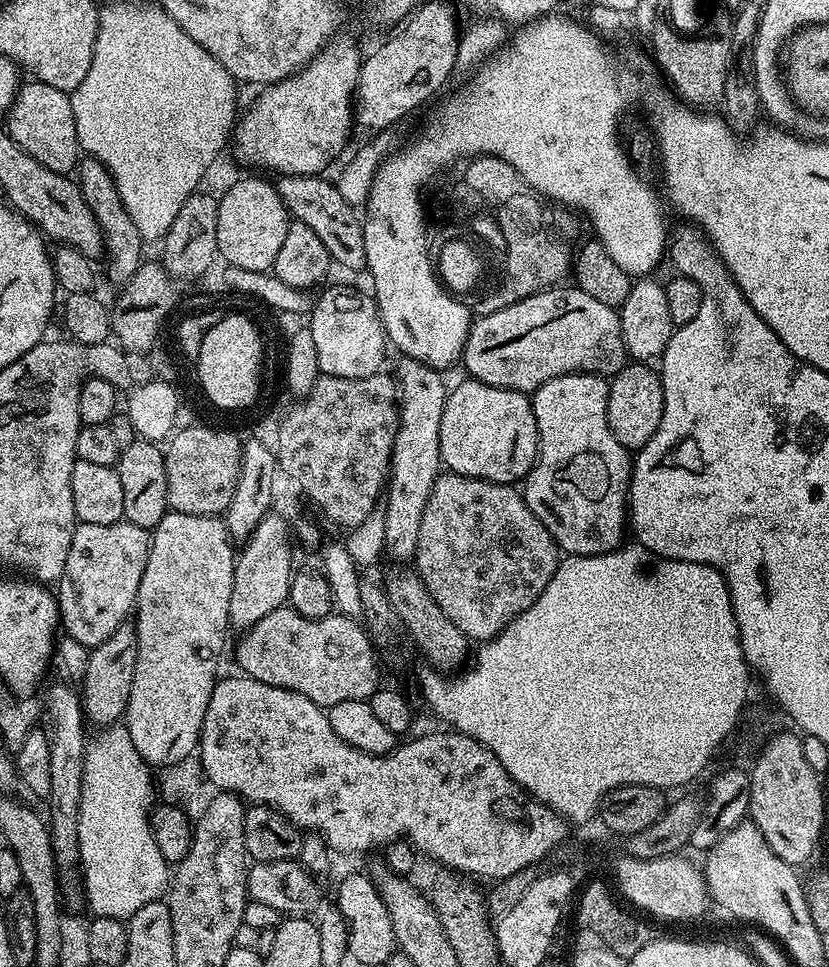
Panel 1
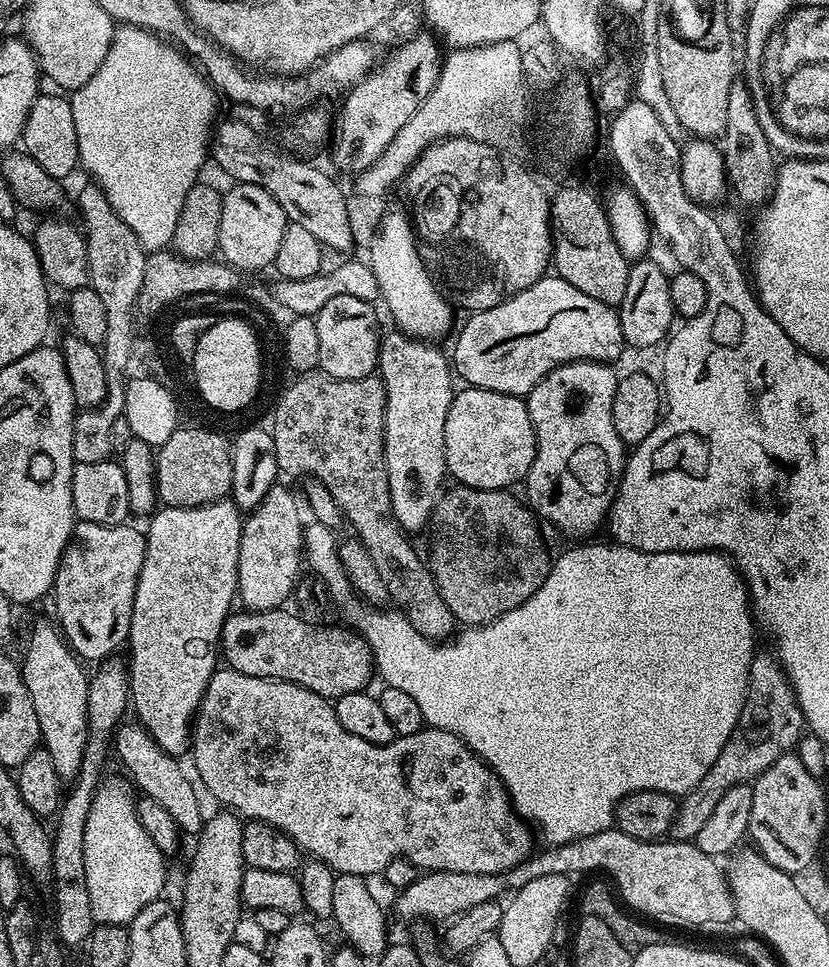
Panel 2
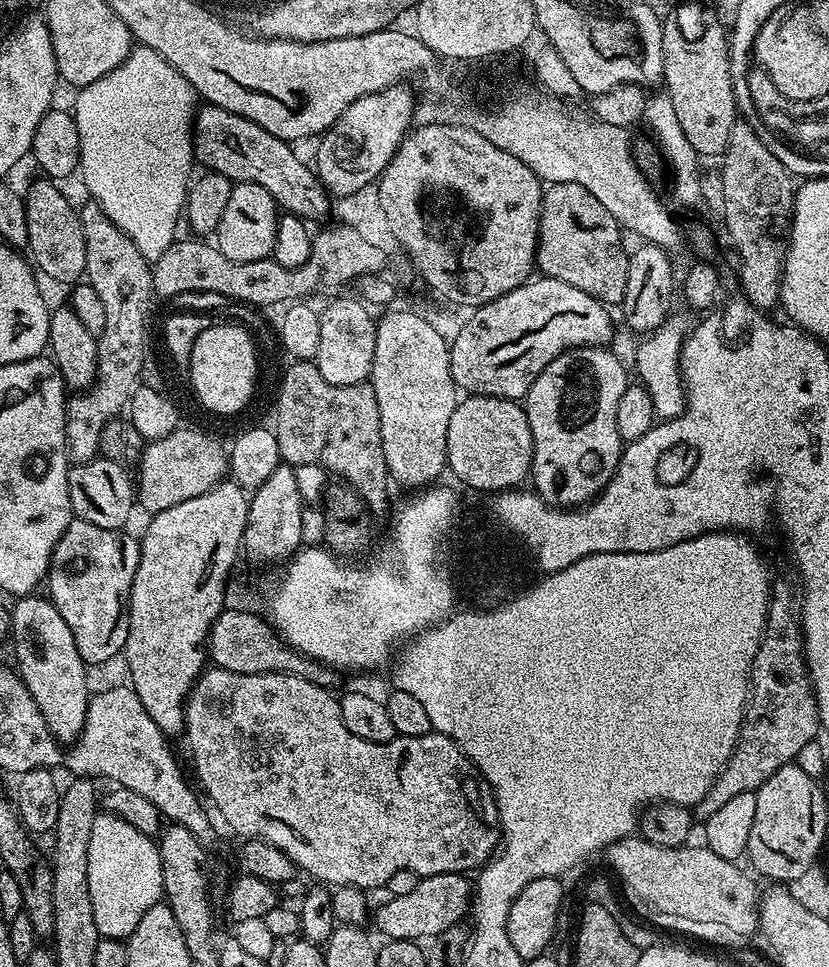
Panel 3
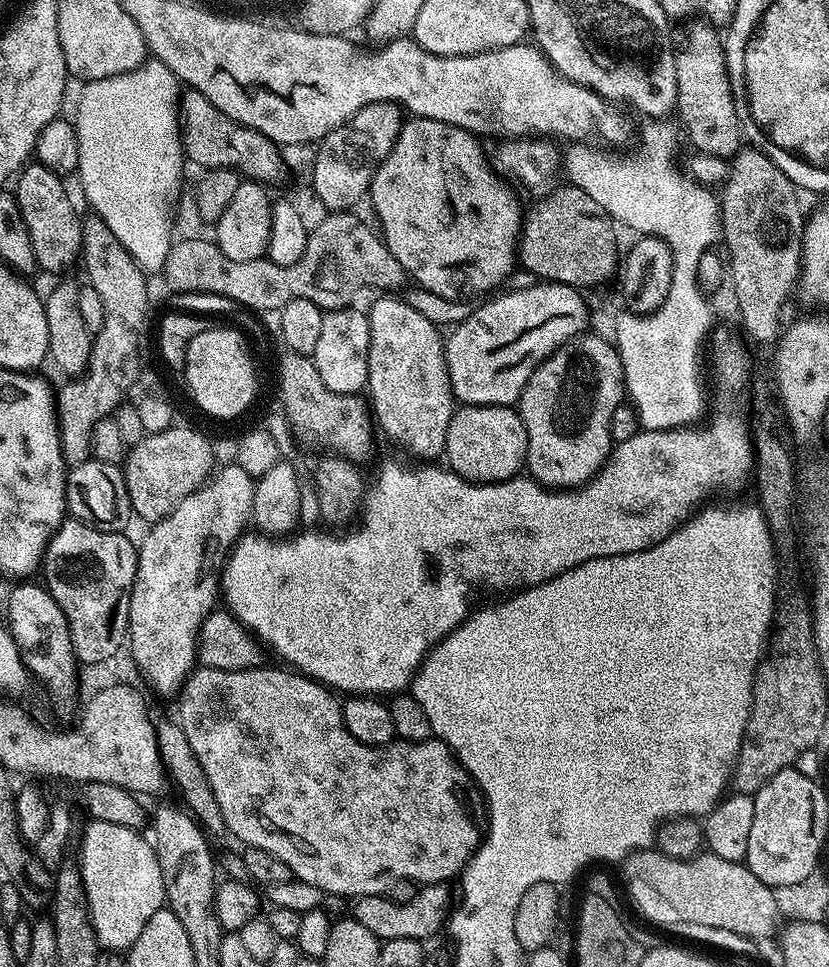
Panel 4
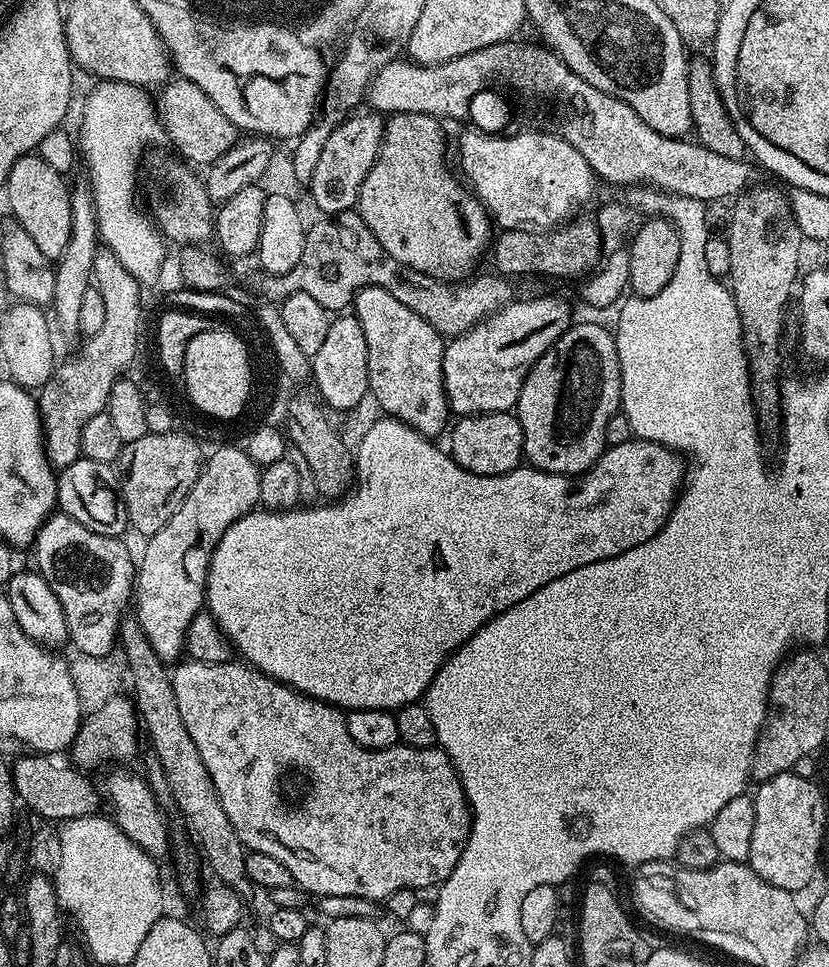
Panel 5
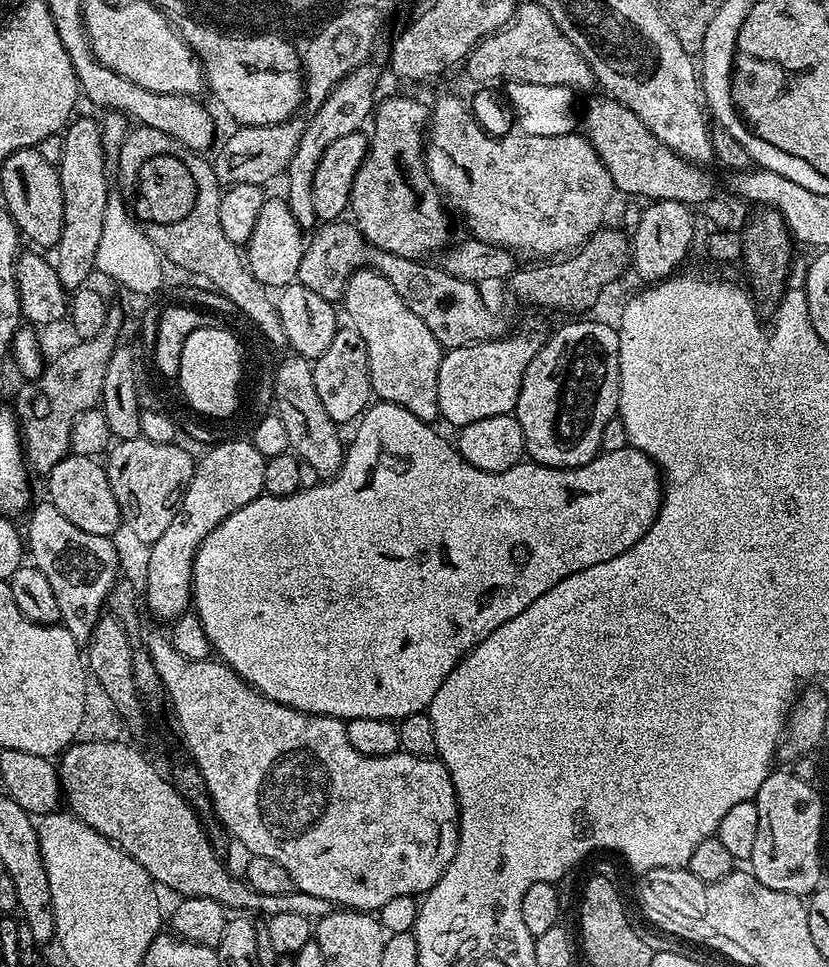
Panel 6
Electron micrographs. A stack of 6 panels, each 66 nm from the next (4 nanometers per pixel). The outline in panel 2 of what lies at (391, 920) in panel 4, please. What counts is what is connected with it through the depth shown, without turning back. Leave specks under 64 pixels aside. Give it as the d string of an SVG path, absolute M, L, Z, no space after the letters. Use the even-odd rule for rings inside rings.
M424 872L416 881L406 886L396 900L396 912L404 920L432 922L428 920L451 921L466 910L487 900L503 897L509 891L503 874L462 874L461 872Z

